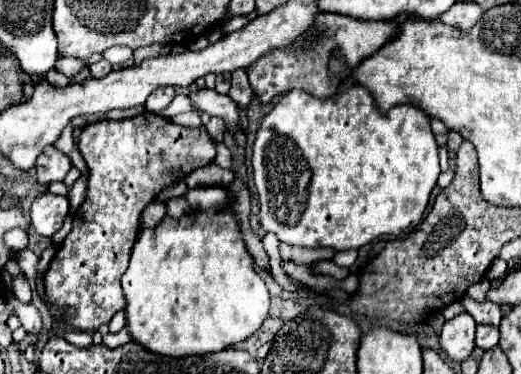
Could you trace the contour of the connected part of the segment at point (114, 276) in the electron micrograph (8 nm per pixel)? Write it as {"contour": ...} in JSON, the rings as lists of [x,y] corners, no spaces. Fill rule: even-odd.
{"contour":[[[157,114],[87,124],[79,136],[79,150],[89,169],[87,198],[77,210],[73,230],[59,246],[57,256],[43,276],[43,302],[53,306],[65,324],[95,332],[125,308],[121,276],[129,266],[129,256],[141,230],[139,218],[145,206],[151,204],[165,186],[187,178],[195,168],[211,164],[217,150],[205,126],[177,126]],[[69,306],[75,308],[71,318],[63,314]]]}

